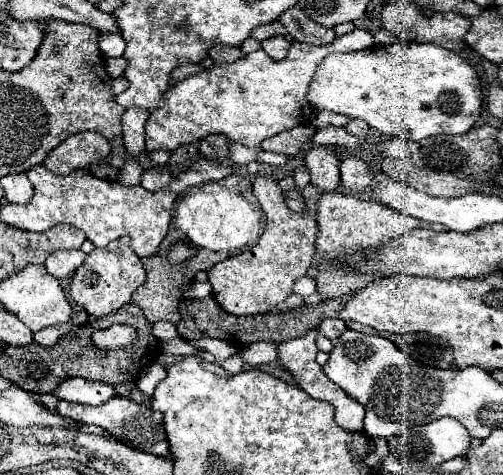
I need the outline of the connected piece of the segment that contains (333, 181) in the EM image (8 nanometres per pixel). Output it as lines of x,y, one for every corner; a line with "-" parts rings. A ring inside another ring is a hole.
333,145
315,147
307,153
305,165
311,173
311,185
319,187
325,193
331,193
339,185
339,159

